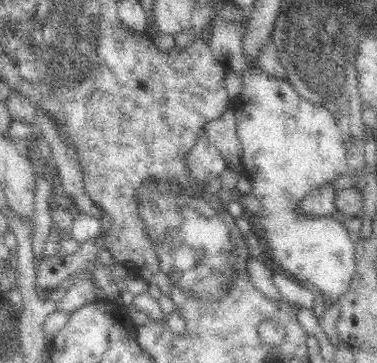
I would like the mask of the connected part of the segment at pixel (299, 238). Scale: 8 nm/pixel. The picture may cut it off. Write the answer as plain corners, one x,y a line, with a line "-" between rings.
258,66
250,67
240,77
240,92
233,99
238,117
241,163
252,183
249,194
260,203
260,210
249,214
253,233
266,248
265,254
275,270
313,289
319,300
332,299
336,303
348,291
356,274
355,242
340,221
332,216
306,215
300,204
316,188
331,184
348,172
346,146
339,123
326,107
302,97
286,78
274,78

